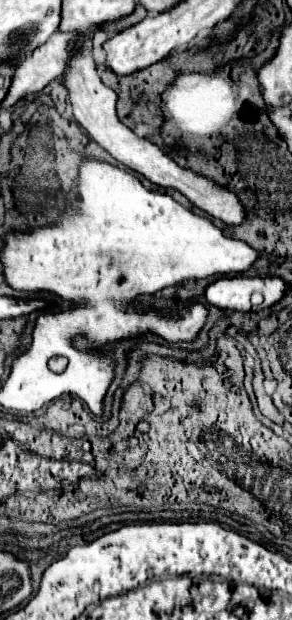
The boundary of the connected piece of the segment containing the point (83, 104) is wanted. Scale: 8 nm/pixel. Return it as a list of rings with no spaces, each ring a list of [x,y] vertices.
[[[86,52],[86,58],[78,58],[78,62],[70,62],[70,70],[66,70],[66,76],[64,76],[62,82],[70,90],[74,118],[78,120],[78,124],[88,132],[90,138],[94,138],[118,162],[122,162],[124,166],[128,166],[130,170],[142,174],[144,178],[148,178],[150,182],[154,182],[158,186],[180,190],[194,206],[208,212],[212,218],[222,220],[228,226],[236,226],[236,224],[244,222],[244,206],[240,204],[240,200],[236,198],[234,192],[230,192],[226,188],[220,188],[218,184],[214,184],[206,176],[200,176],[192,170],[180,168],[160,146],[152,144],[150,140],[138,138],[130,128],[126,128],[118,120],[116,108],[114,108],[116,100],[118,100],[118,94],[112,88],[108,88],[100,82],[90,52]]]

